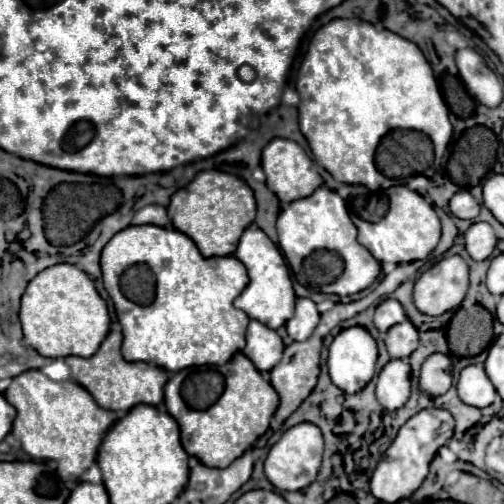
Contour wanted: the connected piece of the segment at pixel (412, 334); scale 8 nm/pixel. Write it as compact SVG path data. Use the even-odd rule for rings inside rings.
M403 321L399 325L393 325L387 331L385 345L387 345L391 359L407 359L419 345L417 329L413 327L411 321Z

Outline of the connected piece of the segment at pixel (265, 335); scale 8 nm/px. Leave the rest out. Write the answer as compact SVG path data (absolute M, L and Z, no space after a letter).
M251 321L246 331L243 353L253 361L259 371L271 371L282 358L285 345L276 330L259 321Z

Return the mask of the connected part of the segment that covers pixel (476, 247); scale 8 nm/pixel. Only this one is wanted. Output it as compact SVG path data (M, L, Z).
M473 223L463 237L465 237L465 249L473 261L485 261L497 245L495 233L489 223Z

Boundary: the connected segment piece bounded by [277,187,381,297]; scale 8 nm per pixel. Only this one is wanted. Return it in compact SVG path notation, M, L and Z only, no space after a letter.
M319 187L313 195L309 195L305 199L297 199L283 208L277 219L277 235L279 235L279 248L285 255L287 263L291 265L293 273L299 273L301 261L317 249L337 251L343 257L343 261L345 261L343 275L337 281L333 281L331 285L321 287L323 293L335 293L339 297L359 293L359 291L371 287L373 281L381 273L379 261L373 259L373 255L357 241L357 229L347 213L345 199L341 199L335 191L331 191L327 187Z

